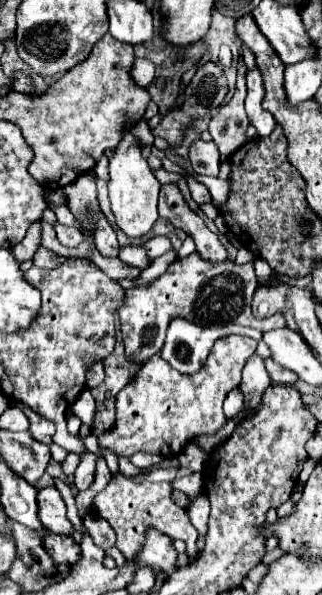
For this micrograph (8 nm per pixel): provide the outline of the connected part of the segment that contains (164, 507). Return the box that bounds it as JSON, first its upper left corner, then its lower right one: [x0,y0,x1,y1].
[93,474,197,560]

